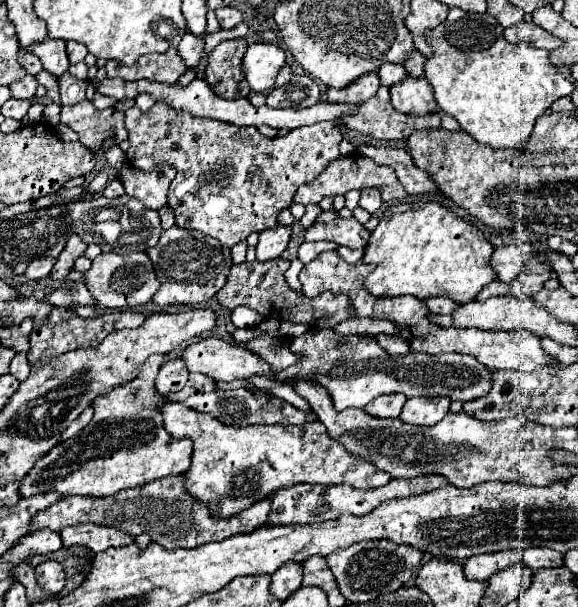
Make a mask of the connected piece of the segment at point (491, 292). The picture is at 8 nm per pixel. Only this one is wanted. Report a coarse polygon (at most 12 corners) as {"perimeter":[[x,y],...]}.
{"perimeter":[[493,281],[477,295],[479,301],[509,295],[509,285]]}

